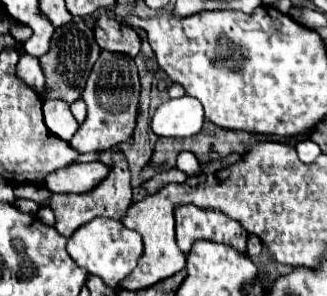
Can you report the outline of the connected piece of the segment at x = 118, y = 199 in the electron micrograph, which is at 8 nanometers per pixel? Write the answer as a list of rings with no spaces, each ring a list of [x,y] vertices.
[[[115,151],[113,153],[111,175],[103,183],[99,183],[99,187],[95,187],[95,189],[91,189],[89,193],[83,193],[83,195],[51,193],[49,209],[55,213],[55,219],[57,219],[55,229],[63,237],[71,237],[81,225],[89,223],[95,217],[107,217],[107,219],[121,221],[125,217],[131,201],[133,201],[133,189],[131,189],[131,175],[129,175],[129,169],[127,169],[127,161],[125,161],[125,157],[119,151]]]

